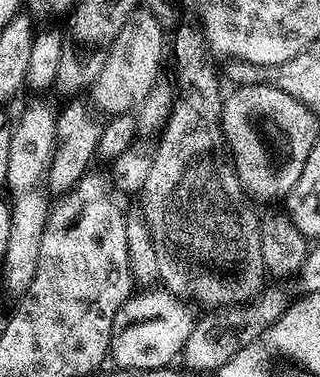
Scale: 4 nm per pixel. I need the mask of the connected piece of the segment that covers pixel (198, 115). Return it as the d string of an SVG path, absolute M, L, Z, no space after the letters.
M183 23L172 34L174 61L178 64L178 93L176 89L170 117L162 126L158 146L150 157L148 175L140 194L140 213L156 249L158 280L167 291L187 303L203 305L206 311L242 306L254 301L268 285L264 254L260 252L260 213L254 210L257 208L242 189L238 172L224 152L221 125L224 93L218 90L218 77L210 66L204 38L195 26L193 29Z

